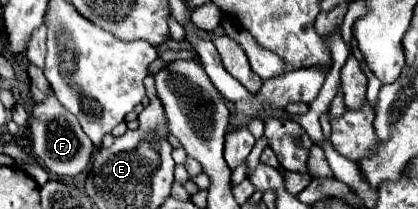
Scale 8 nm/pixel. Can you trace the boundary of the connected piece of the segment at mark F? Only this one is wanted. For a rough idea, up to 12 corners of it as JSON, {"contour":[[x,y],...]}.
{"contour":[[52,91],[30,109],[32,151],[50,173],[76,177],[94,145]]}

